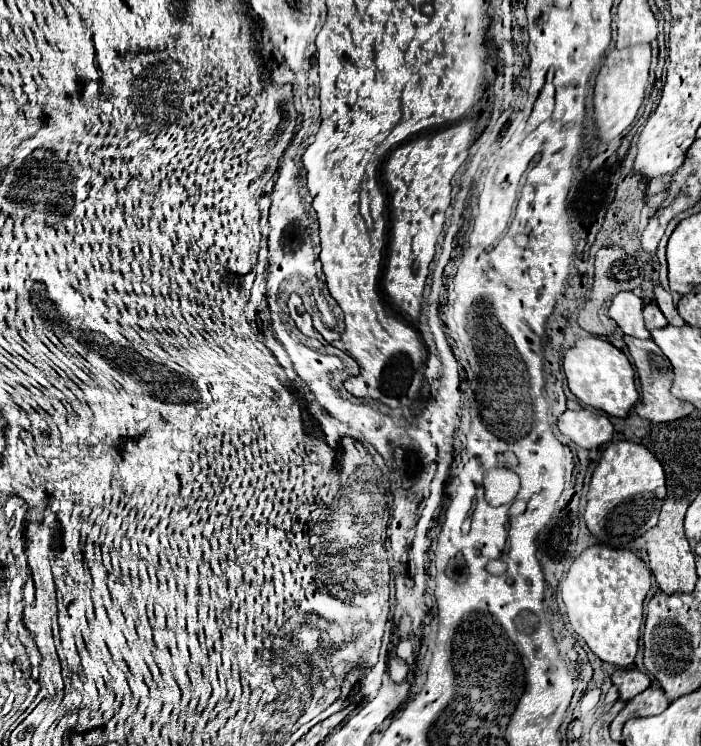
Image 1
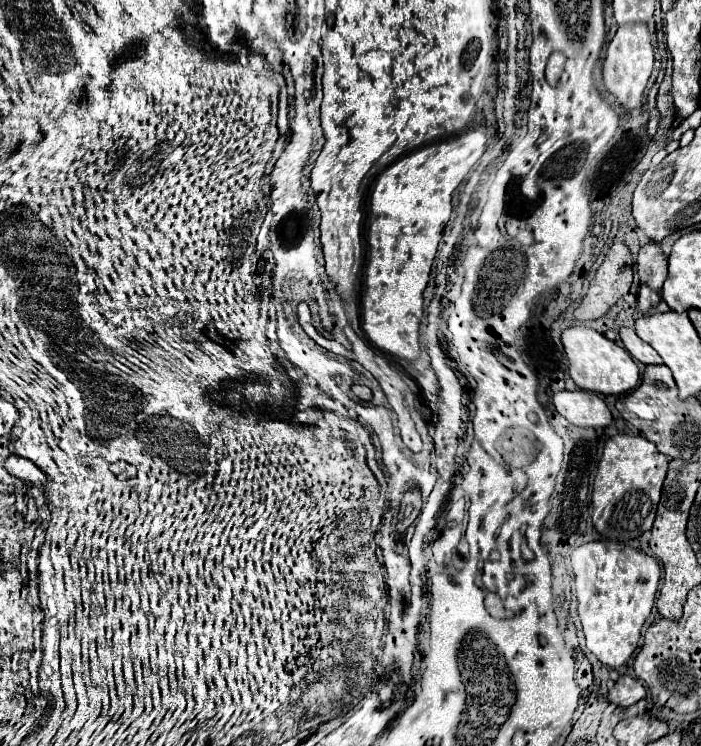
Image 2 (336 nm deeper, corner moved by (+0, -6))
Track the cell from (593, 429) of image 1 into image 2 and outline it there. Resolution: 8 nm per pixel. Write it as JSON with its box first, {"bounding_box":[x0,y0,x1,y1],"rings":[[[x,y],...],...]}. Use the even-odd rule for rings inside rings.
{"bounding_box":[552,391,612,427],"rings":[[[560,391],[552,397],[556,411],[578,427],[606,427],[612,423],[608,405],[592,391]]]}

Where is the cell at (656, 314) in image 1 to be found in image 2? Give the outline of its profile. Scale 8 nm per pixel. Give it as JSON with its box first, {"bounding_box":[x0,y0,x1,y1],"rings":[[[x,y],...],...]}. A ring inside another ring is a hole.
{"bounding_box":[638,285,660,315],"rings":[[[640,285],[640,291],[638,291],[638,309],[640,309],[640,313],[644,315],[644,313],[652,311],[658,303],[660,303],[660,295],[654,289],[650,289],[648,285]]]}

